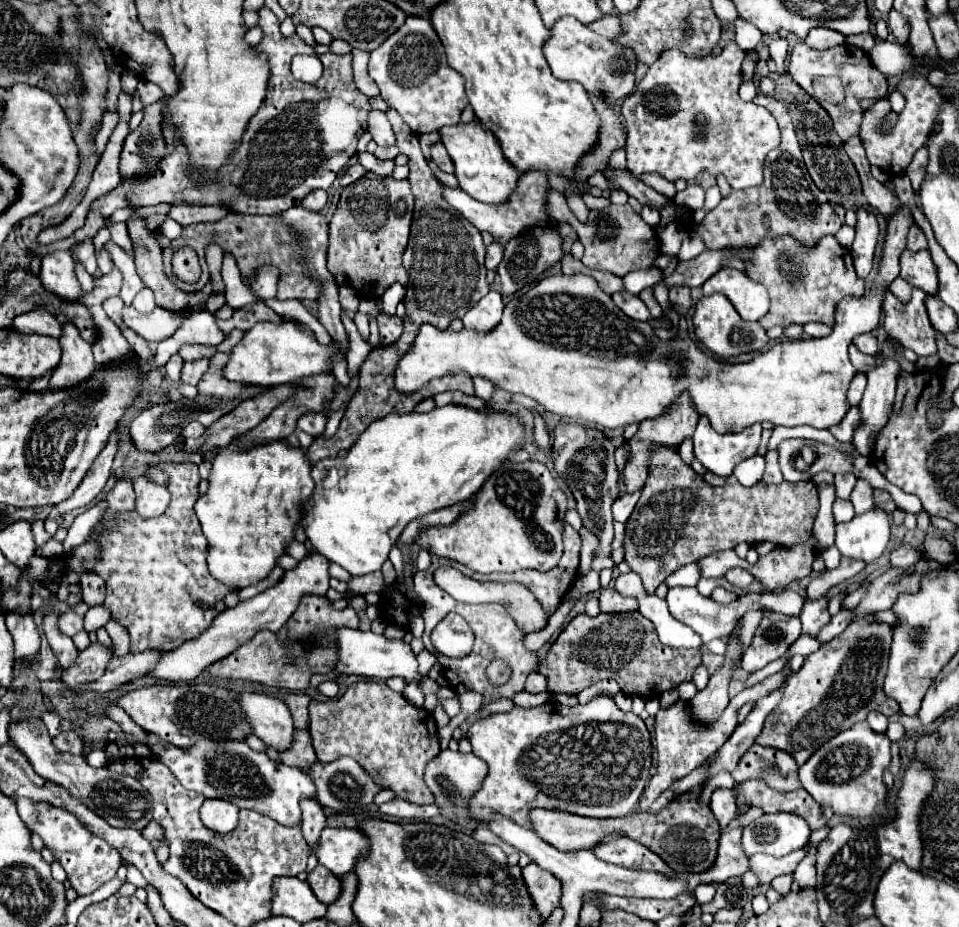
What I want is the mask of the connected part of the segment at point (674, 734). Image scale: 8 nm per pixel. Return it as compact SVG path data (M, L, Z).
M676 702L672 704L668 710L660 710L656 714L656 750L658 750L658 766L656 766L656 774L650 778L644 796L640 798L638 810L646 812L650 808L650 804L662 794L666 792L672 782L684 778L686 774L690 774L694 768L698 768L708 756L712 756L728 738L730 732L734 732L736 728L736 706L730 704L722 718L716 720L710 726L700 726L696 722L692 722L688 706L684 702Z

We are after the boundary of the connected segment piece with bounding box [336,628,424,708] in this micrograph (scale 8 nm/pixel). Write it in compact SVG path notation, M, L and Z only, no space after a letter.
M340 628L338 630L338 664L336 670L340 674L358 674L358 676L366 676L372 680L388 680L392 676L400 676L406 682L406 698L414 704L422 708L424 702L424 694L420 690L420 680L422 674L418 672L418 662L416 662L416 654L412 652L410 644L406 644L404 640L388 640L386 636L378 636L374 632L360 632L360 630L352 630L352 628Z

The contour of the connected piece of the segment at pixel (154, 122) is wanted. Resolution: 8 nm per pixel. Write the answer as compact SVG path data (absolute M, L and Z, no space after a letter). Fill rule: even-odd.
M164 100L144 108L144 120L124 140L120 154L120 172L124 180L154 170L166 156L166 144L162 138L162 110Z

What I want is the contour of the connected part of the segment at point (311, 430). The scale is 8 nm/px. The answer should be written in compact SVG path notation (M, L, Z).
M310 412L310 416L302 416L302 420L298 420L298 428L310 434L312 438L322 436L326 428L326 416L314 416L314 412Z

